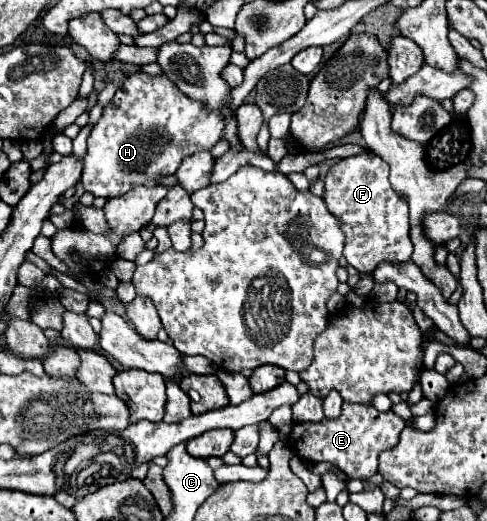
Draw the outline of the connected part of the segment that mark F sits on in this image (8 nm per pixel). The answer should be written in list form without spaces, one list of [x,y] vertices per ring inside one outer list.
[[[363,152],[343,158],[331,166],[325,178],[327,208],[343,220],[345,228],[345,258],[359,272],[373,272],[381,262],[409,262],[413,242],[409,238],[409,214],[403,196],[389,182],[389,166],[377,154]]]

